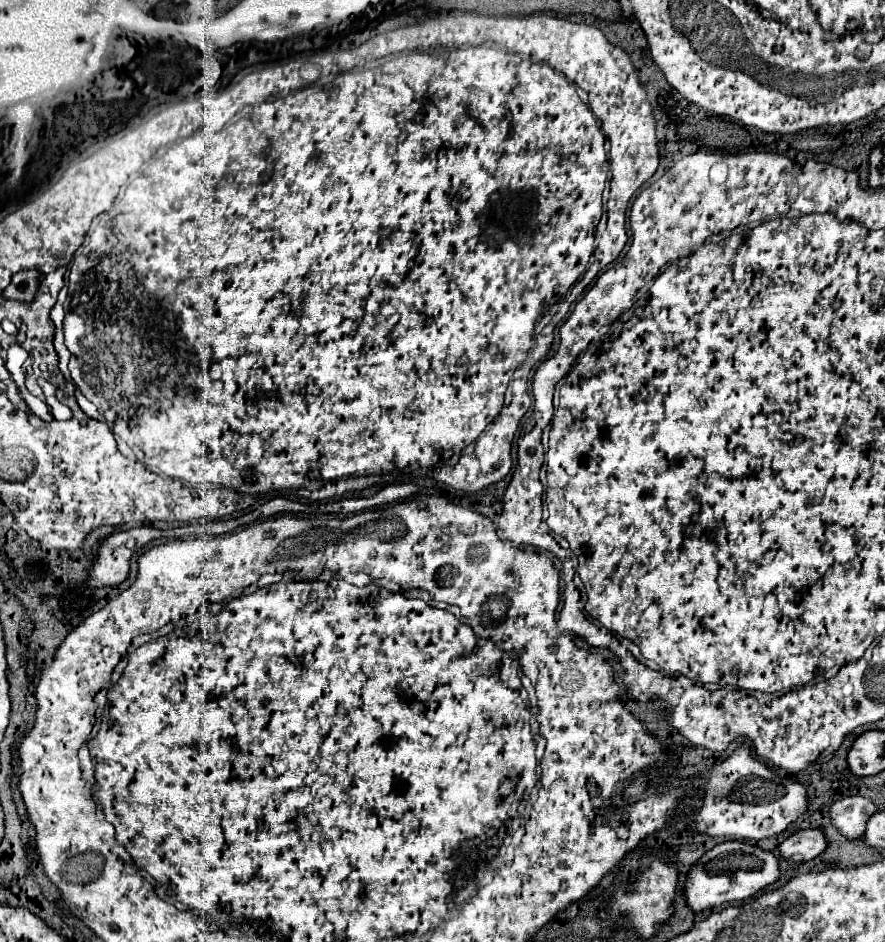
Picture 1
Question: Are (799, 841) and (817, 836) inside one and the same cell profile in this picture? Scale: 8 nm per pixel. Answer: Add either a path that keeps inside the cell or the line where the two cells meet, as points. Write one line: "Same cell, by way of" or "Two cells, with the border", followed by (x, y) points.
Same cell, by way of (807, 835)

